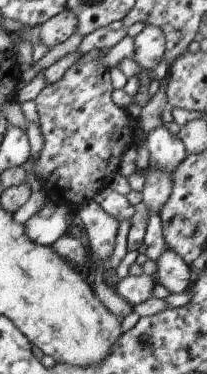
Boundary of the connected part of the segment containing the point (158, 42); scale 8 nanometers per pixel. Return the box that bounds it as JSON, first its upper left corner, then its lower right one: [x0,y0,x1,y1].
[134,24,166,70]

